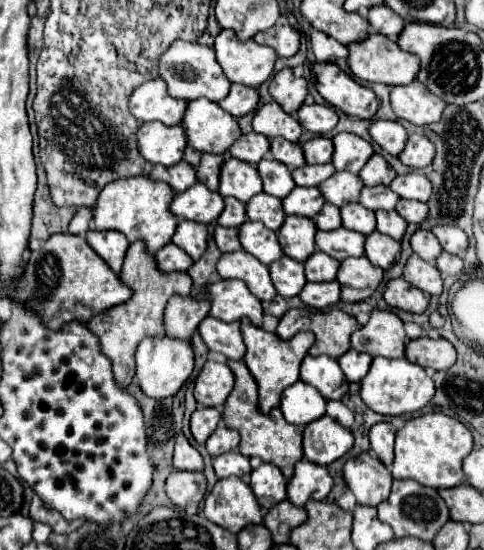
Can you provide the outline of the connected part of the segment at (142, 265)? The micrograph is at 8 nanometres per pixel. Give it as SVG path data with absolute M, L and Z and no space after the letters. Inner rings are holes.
M139 240L139 242L133 242L125 254L123 270L119 276L129 288L133 288L133 296L127 302L97 314L87 322L87 328L99 336L103 354L107 354L107 358L111 358L117 382L125 388L131 384L131 378L135 376L135 350L137 350L139 342L147 336L163 336L163 332L165 332L163 312L165 312L167 300L173 294L185 296L193 290L193 280L187 272L163 272L163 270L159 270L153 254L147 254L147 252L149 250L145 246L145 242Z

